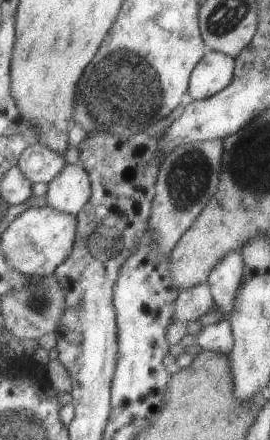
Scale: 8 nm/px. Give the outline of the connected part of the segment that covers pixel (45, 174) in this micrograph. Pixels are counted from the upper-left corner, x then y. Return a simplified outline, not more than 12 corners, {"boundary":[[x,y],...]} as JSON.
{"boundary":[[44,144],[22,153],[18,167],[33,182],[49,184],[66,157]]}

